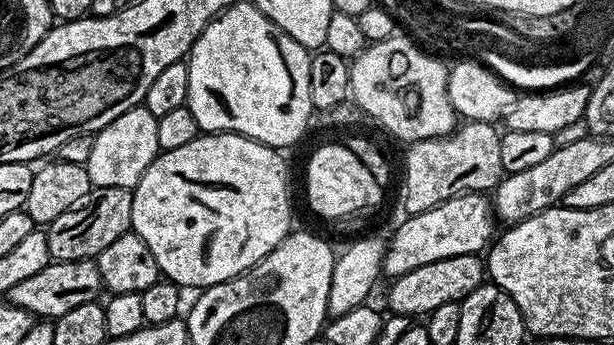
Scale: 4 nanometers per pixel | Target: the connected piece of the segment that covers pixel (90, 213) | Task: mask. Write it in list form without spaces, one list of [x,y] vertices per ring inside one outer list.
[[[105,187],[104,189],[92,188],[89,195],[85,195],[85,199],[81,199],[81,203],[77,203],[69,211],[65,211],[62,215],[57,215],[57,219],[53,219],[51,225],[46,226],[45,232],[49,239],[49,255],[52,261],[86,261],[88,259],[98,258],[101,251],[105,251],[105,247],[109,247],[109,243],[113,243],[113,239],[121,239],[121,235],[125,235],[131,229],[131,220],[133,219],[133,192],[125,187]]]

